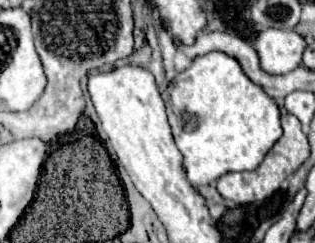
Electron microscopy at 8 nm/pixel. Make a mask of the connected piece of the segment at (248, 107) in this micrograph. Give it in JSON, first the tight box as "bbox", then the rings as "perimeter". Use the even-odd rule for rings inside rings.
{"bbox":[161,52,283,186],"perimeter":[[[209,52],[197,56],[193,64],[187,70],[183,70],[161,96],[167,106],[167,116],[175,144],[183,154],[183,166],[187,170],[187,178],[193,186],[211,184],[225,172],[255,170],[263,162],[271,146],[281,138],[283,132],[279,118],[281,114],[275,100],[267,96],[267,92],[259,84],[251,82],[247,74],[243,74],[243,68],[235,58],[223,52]]]}

